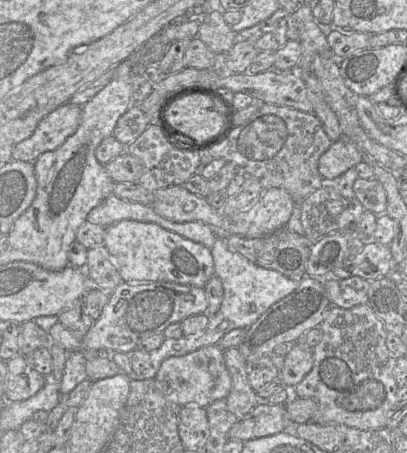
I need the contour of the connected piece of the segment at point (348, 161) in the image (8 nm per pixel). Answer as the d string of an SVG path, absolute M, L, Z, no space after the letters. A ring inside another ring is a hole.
M340 138L320 157L318 171L325 179L340 177L362 161L361 151L347 138Z

